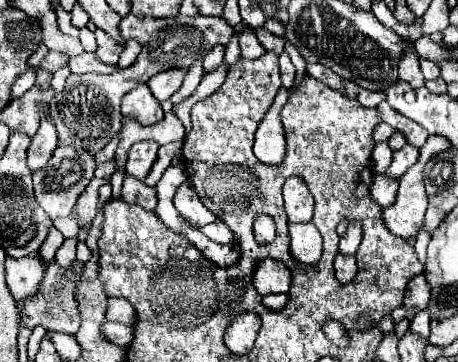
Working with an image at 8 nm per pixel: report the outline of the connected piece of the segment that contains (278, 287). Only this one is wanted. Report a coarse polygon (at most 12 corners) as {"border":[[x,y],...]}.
{"border":[[282,261],[258,263],[253,283],[262,296],[288,293],[292,275]]}

